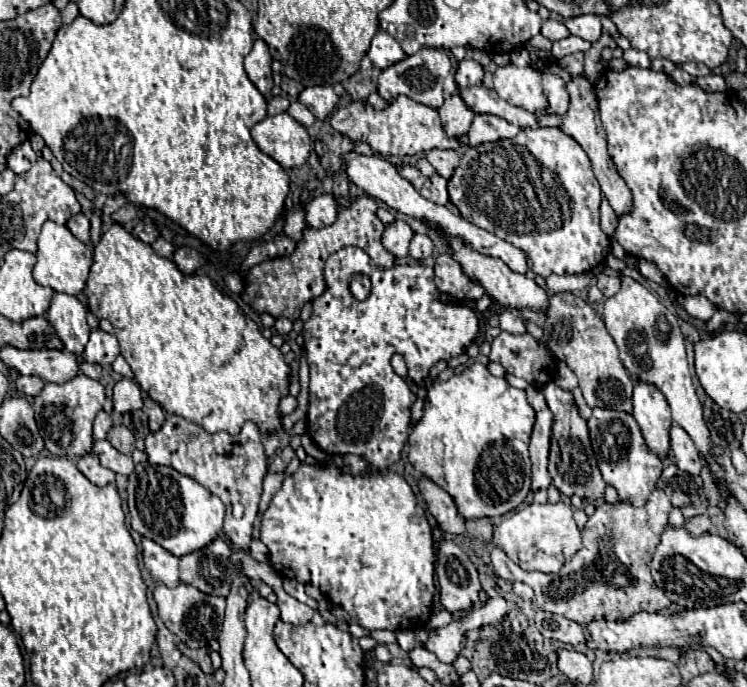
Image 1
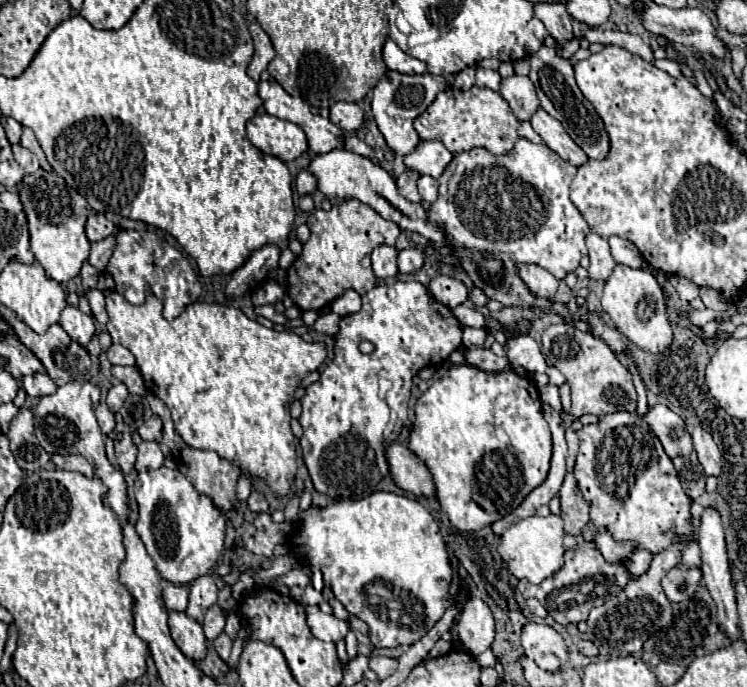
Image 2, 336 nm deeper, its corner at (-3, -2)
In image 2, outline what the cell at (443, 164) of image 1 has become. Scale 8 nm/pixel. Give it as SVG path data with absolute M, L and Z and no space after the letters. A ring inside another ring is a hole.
M420 141L418 147L404 157L404 163L408 169L418 171L420 175L430 175L438 179L442 171L452 161L452 153L438 141Z

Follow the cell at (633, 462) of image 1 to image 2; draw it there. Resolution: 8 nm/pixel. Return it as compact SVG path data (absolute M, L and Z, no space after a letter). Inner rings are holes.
M618 411L600 417L598 423L584 425L578 431L580 439L580 451L574 467L574 475L578 481L578 489L582 491L584 499L590 503L590 519L596 525L596 529L608 529L614 537L614 541L638 541L638 549L648 549L652 553L660 553L666 549L674 535L686 535L690 537L690 543L686 545L686 551L682 555L680 565L684 569L698 567L700 565L700 547L696 541L692 541L692 527L690 527L690 499L680 487L678 473L670 461L670 457L662 451L662 445L658 443L658 437L646 427L646 421L634 413Z

